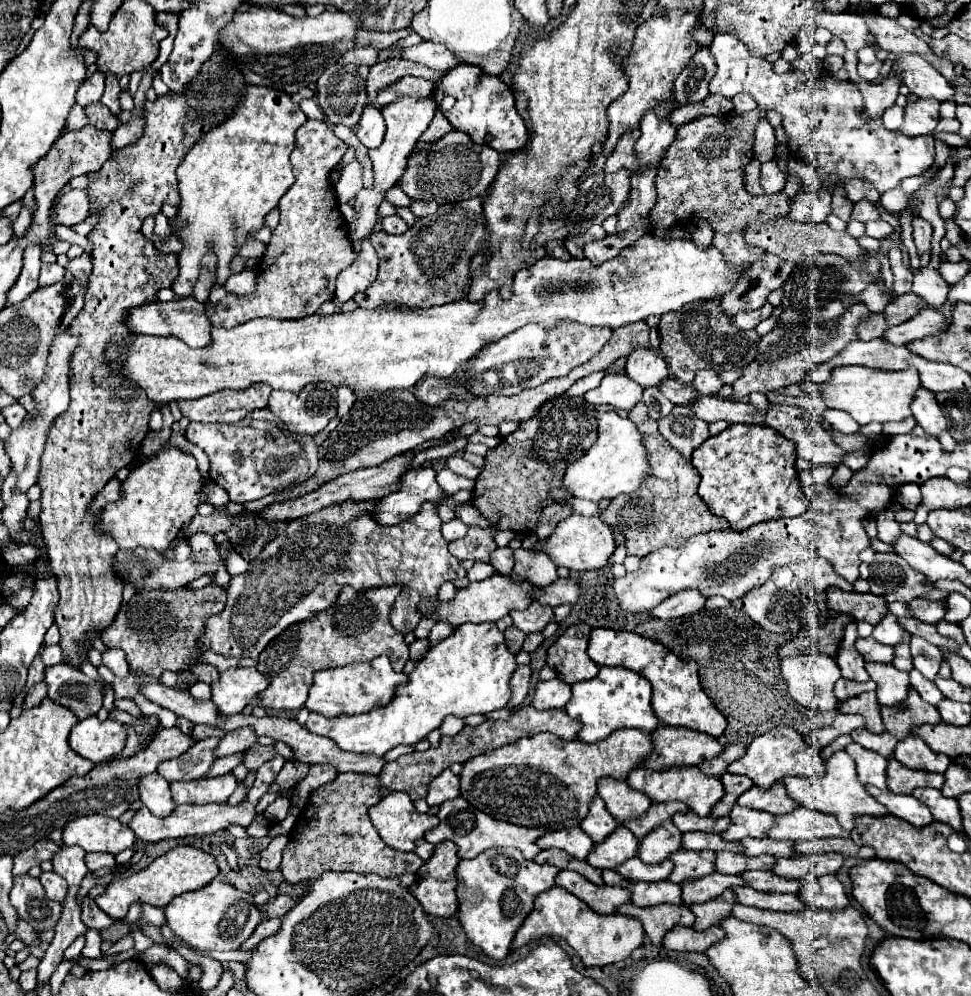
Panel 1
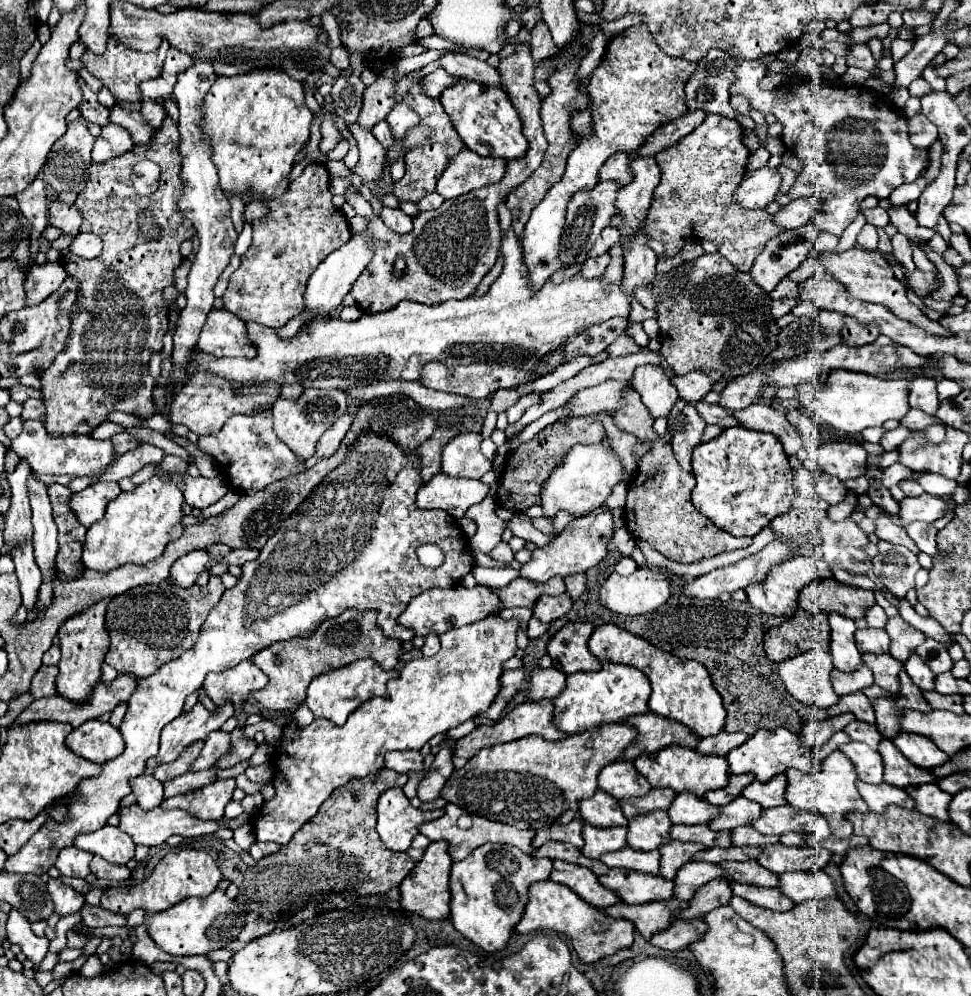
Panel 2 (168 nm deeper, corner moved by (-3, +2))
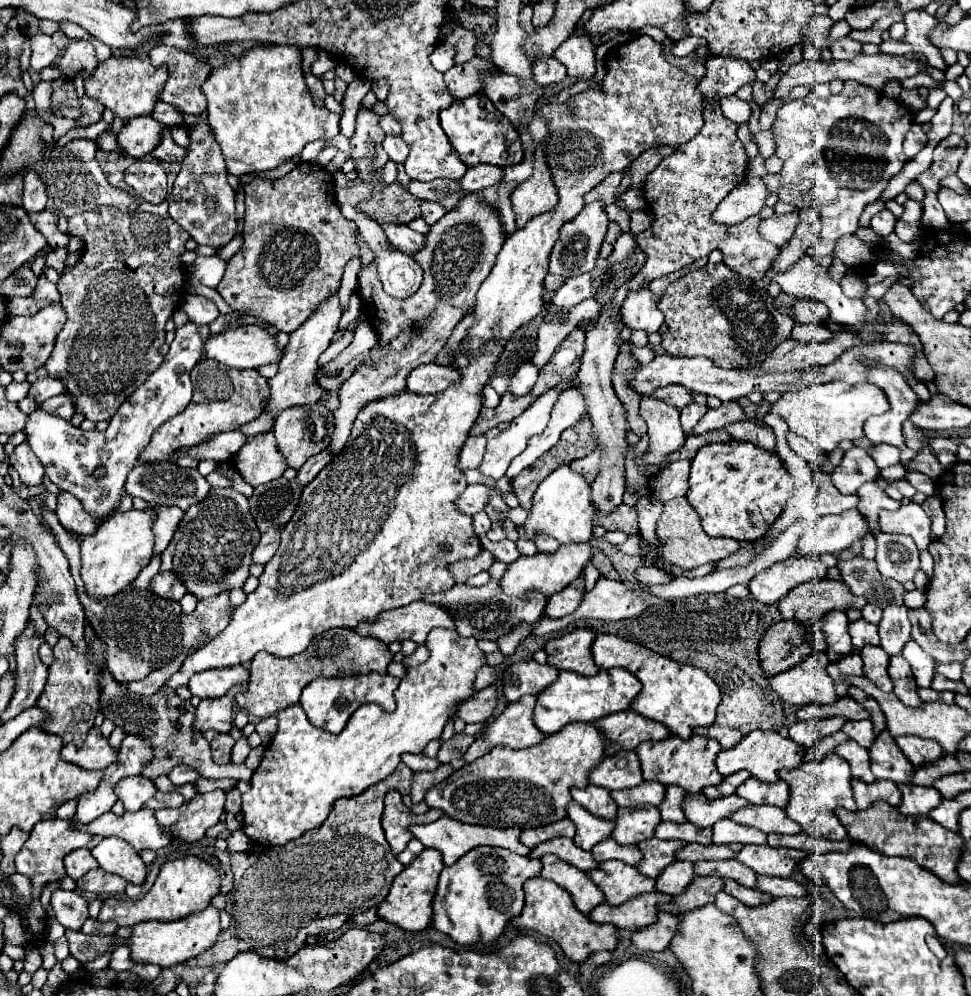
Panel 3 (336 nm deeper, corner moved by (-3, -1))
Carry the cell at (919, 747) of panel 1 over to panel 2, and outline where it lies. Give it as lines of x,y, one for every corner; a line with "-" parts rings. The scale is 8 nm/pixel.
898,733
892,741
902,751
902,755
908,761
916,763
918,767
932,769
932,767
948,761
948,755
944,751
940,751
928,737
912,735
912,733

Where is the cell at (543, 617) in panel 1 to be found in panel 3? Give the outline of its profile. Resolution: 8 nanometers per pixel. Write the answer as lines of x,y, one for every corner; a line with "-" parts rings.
580,576
576,578
576,582
572,582
572,586
568,586
568,590
560,590
560,594
552,594
552,598
548,598
544,616
562,618
572,614
572,610
578,608
582,596
584,596
584,578

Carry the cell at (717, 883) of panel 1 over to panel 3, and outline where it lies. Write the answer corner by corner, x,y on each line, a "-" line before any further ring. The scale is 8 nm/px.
674,862
656,878
656,890
670,896
678,896
690,886
694,878
696,872
692,862

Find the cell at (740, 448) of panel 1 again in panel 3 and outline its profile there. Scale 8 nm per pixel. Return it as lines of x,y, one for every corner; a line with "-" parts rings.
732,440
724,444
706,444
704,448
698,450
698,454
692,460
690,490
686,498
694,506
694,510
700,514
702,528
706,534
734,538
738,542
744,542
744,540
754,542
754,540
760,540
768,532
772,522
780,516
792,490
794,490
794,478
784,470
778,454
764,450
752,442

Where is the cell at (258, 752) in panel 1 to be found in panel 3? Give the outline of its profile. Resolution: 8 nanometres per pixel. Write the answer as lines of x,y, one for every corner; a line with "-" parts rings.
218,734
216,740
212,742
212,758
216,764
230,764
230,754
234,746
234,738
230,734

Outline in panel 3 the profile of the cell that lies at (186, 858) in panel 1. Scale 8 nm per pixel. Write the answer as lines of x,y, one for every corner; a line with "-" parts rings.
186,856
166,862
160,868
154,886
140,900
106,898
98,918
102,922
114,920
120,926
134,926
146,920
178,920
192,912
204,910
218,892
220,892
220,876
216,874
216,870
198,856

